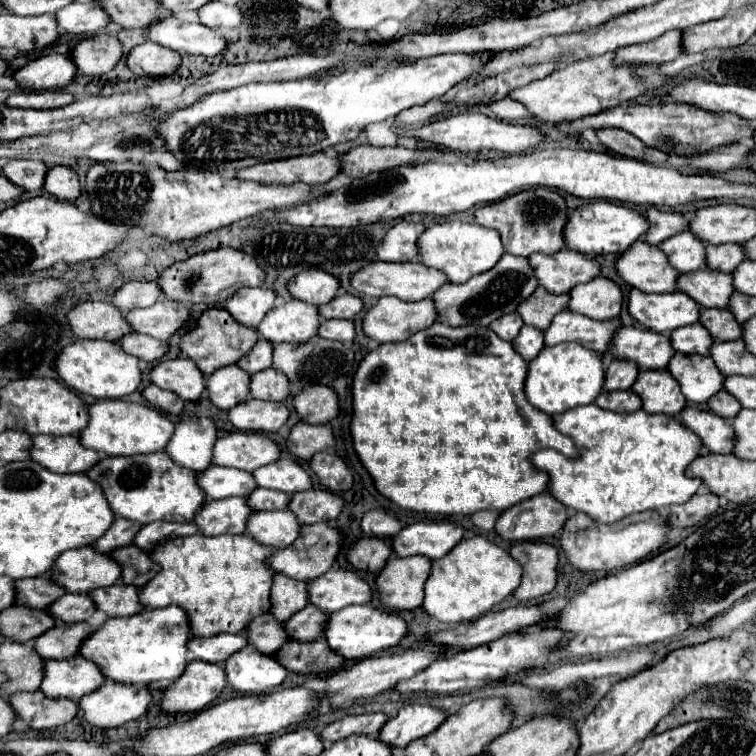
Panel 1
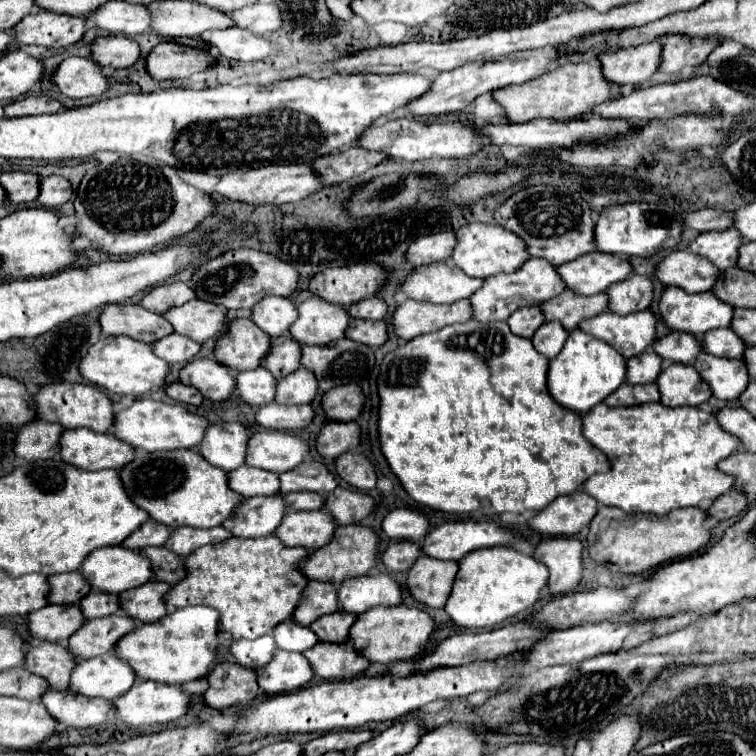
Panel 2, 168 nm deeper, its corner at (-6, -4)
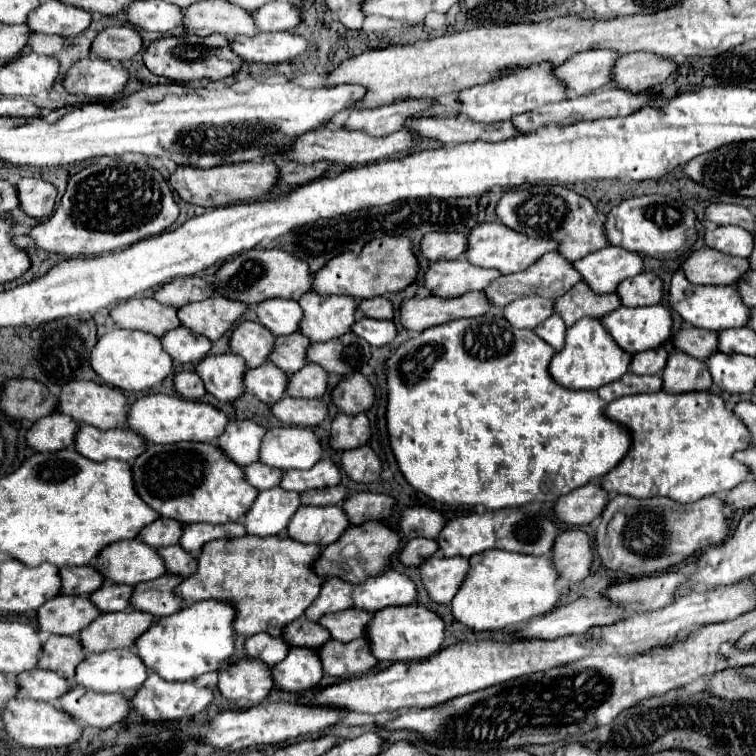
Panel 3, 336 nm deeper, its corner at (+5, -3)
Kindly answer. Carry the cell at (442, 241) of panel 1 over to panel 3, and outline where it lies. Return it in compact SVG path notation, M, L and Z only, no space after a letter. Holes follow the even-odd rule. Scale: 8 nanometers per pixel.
M482 223L476 225L472 231L468 231L468 249L466 249L466 259L484 269L496 269L500 273L518 273L524 271L528 265L532 265L538 257L542 257L548 251L554 251L556 243L548 239L532 239L526 235L520 235L512 229L508 229L502 223Z

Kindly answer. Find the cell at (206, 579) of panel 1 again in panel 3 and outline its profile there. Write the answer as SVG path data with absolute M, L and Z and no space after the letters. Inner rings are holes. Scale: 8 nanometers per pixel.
M244 535L236 539L214 539L204 545L198 557L198 569L186 577L174 593L186 603L192 601L228 601L234 611L234 631L238 635L268 633L272 637L282 633L282 627L298 619L306 607L318 597L322 577L312 571L314 559L320 555L320 547L296 543L286 537L256 537Z

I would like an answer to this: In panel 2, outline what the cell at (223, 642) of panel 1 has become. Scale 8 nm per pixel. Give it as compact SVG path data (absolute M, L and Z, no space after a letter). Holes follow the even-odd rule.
M271 634L261 636L259 640L233 640L229 646L235 662L247 666L247 668L261 668L263 664L269 664L273 658L273 652L277 650L277 644Z

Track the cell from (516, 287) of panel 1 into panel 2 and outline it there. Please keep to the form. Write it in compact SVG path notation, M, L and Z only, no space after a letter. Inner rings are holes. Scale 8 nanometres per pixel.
M531 258L531 260L527 260L527 264L523 264L523 268L519 268L519 272L487 278L483 288L479 288L479 292L475 292L475 296L471 296L471 302L475 306L477 320L489 320L489 322L507 320L511 316L511 312L515 312L523 306L543 304L543 302L559 296L565 288L567 288L567 284L557 274L557 268L551 262L547 262L545 258Z

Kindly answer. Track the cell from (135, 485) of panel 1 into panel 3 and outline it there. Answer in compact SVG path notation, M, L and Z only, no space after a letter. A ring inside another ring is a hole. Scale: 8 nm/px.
M150 443L132 463L132 477L136 493L140 493L140 499L148 507L152 507L160 517L176 519L184 525L240 521L258 495L258 491L244 481L242 467L228 461L224 453L210 443Z

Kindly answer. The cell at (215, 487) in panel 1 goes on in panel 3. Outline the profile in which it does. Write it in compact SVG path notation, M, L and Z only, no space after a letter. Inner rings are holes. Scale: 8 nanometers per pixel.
M250 463L244 467L244 479L248 479L248 483L252 483L252 487L256 487L258 491L262 489L272 489L280 483L282 471L268 467L264 463Z

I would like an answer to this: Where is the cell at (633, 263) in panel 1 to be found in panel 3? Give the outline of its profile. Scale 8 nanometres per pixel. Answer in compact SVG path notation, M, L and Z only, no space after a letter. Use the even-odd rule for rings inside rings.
M702 247L692 251L678 269L684 271L686 279L696 285L730 285L748 271L748 261Z

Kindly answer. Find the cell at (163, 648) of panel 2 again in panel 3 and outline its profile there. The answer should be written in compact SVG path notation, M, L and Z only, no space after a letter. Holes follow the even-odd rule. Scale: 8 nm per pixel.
M196 601L174 615L160 617L146 635L136 639L136 655L148 671L158 673L162 679L172 681L193 681L208 673L216 671L218 665L226 663L234 653L234 607L222 601Z

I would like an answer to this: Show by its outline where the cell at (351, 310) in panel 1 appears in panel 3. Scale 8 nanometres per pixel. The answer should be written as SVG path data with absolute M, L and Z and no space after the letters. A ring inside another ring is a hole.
M388 297L364 299L364 301L360 301L358 311L370 319L392 319L394 317L394 309L392 309L392 303Z

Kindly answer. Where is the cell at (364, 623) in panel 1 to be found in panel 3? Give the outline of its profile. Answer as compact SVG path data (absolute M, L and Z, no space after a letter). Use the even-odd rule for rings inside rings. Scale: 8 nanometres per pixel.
M412 603L402 607L384 607L374 613L372 623L366 627L366 637L370 651L378 661L422 661L440 651L444 641L444 623L424 605Z

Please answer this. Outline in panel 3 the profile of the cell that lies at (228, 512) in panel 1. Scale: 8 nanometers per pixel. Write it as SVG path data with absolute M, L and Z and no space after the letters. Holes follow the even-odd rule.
M272 487L260 491L256 503L248 509L248 515L240 519L248 535L278 535L286 529L290 517L300 507L300 495L296 491L284 491L282 487Z

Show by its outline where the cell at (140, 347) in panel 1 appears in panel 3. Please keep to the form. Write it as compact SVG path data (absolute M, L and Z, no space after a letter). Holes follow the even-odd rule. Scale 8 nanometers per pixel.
M176 327L168 331L168 335L160 337L162 347L172 355L178 363L196 363L206 357L210 351L210 341L202 335L194 335L186 327Z

